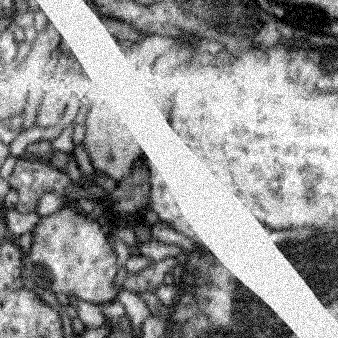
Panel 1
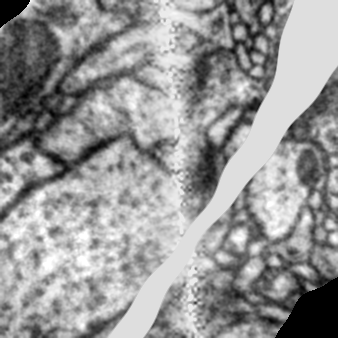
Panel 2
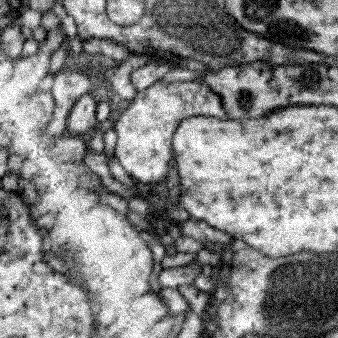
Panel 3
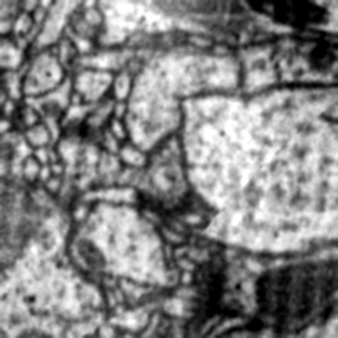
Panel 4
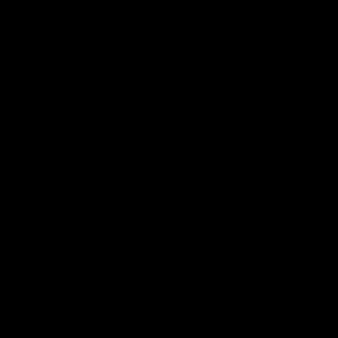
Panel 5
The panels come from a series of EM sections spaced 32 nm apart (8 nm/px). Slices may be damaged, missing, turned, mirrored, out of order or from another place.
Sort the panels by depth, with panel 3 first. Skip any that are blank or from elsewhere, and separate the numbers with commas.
3, 1, 4, 2

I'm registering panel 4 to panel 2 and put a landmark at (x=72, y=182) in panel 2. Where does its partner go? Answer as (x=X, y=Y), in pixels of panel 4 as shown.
(x=249, y=103)

